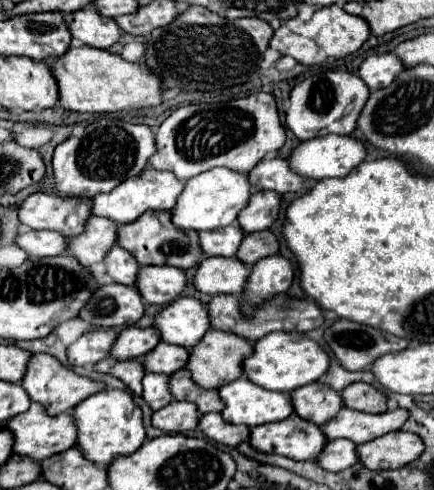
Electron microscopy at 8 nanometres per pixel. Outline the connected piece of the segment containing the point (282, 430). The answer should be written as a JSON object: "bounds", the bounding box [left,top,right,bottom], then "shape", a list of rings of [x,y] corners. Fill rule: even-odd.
{"bounds":[249,414,327,460],"shape":[[[291,414],[283,422],[255,426],[249,442],[259,452],[281,454],[291,460],[317,460],[327,444],[327,436],[319,426]]]}

